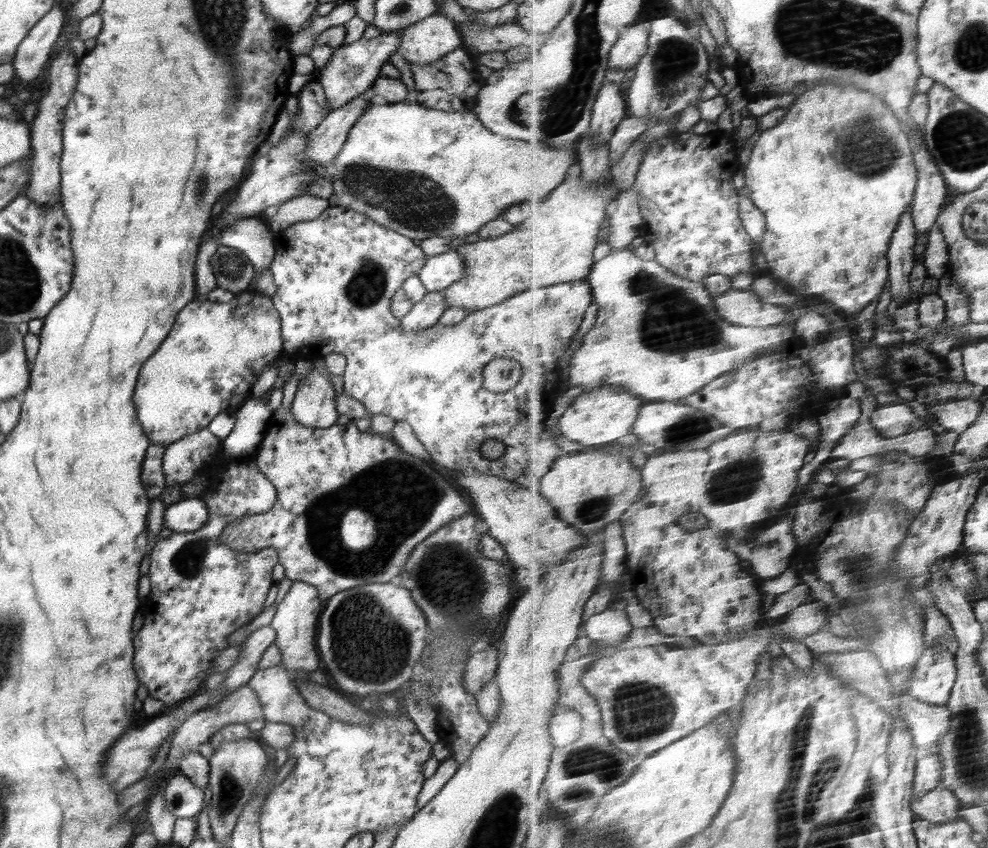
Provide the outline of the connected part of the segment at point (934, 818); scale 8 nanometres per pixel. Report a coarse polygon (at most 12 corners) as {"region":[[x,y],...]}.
{"region":[[938,786],[913,802],[919,818],[951,822],[962,808],[958,796]]}

